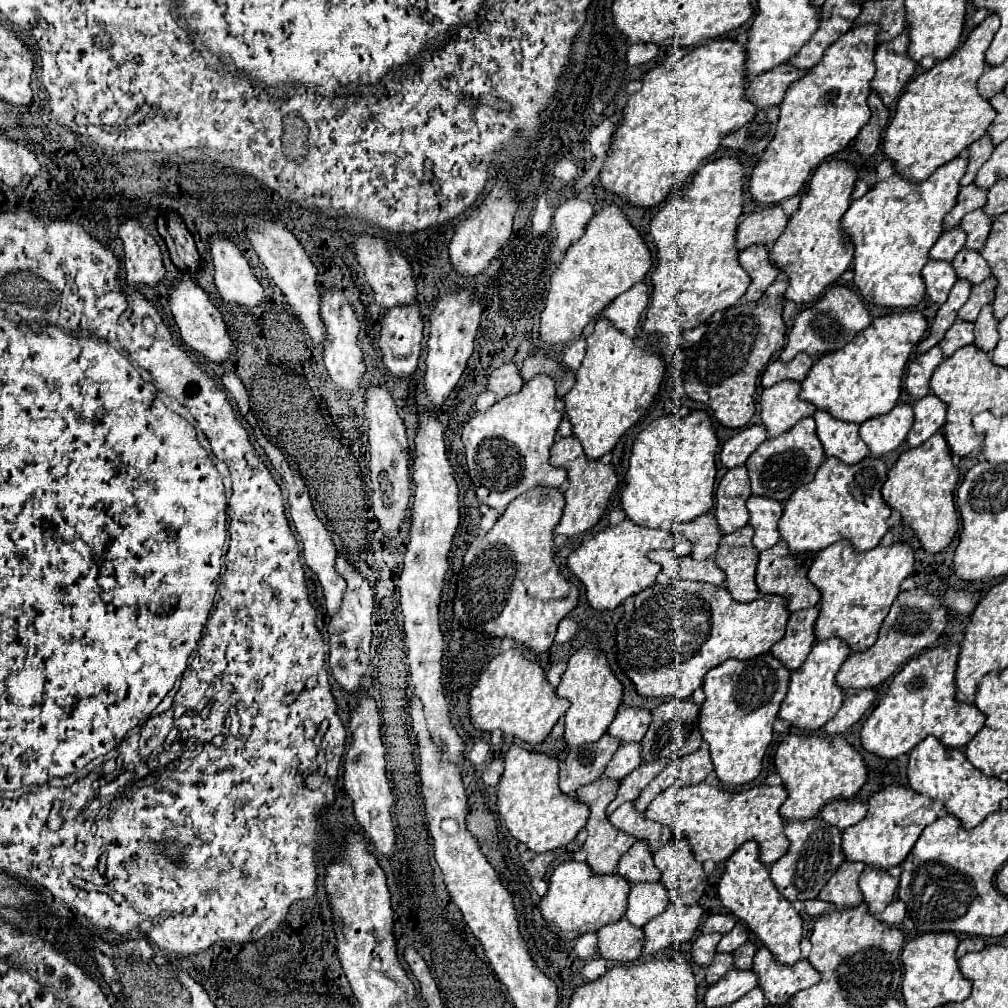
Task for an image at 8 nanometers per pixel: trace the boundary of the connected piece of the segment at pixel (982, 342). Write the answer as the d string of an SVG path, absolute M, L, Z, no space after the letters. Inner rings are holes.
M986 304L982 310L980 310L980 314L978 314L978 318L976 318L976 340L974 340L974 344L976 346L980 346L982 350L992 350L996 344L998 344L998 340L1000 340L1000 334L998 334L998 320L994 318L994 310L992 310L992 304Z

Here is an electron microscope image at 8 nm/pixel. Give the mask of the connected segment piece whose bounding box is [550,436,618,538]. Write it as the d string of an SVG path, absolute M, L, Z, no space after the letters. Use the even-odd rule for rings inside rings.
M566 436L554 442L552 446L552 456L554 466L564 466L568 470L568 480L570 486L566 490L566 506L564 506L564 516L560 520L560 526L556 528L556 534L564 534L568 538L574 538L586 530L590 530L604 514L604 508L614 494L618 486L618 476L616 468L612 464L604 464L602 460L588 460L584 454L584 448L576 436Z

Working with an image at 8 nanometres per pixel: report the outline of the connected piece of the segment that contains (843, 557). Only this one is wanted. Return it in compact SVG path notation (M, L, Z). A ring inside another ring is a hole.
M838 540L820 550L808 570L808 578L822 592L820 616L816 620L816 638L826 640L838 636L846 640L852 652L870 648L878 640L880 626L898 598L900 584L914 570L914 548L908 542L892 546L876 546L858 552L850 540Z

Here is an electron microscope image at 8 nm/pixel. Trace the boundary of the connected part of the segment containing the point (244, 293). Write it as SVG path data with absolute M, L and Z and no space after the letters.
M212 236L210 254L216 268L214 282L224 302L238 304L244 310L254 310L264 302L266 292L236 244L226 238Z

